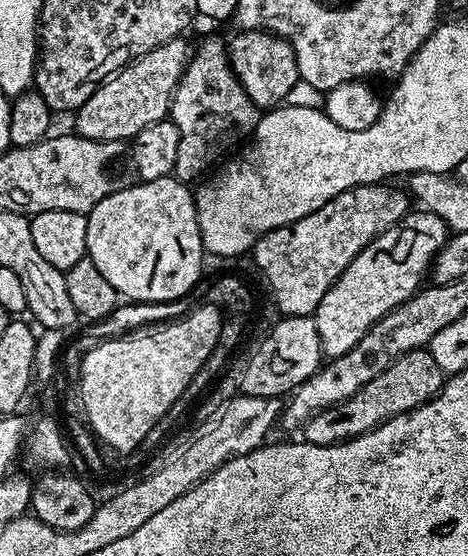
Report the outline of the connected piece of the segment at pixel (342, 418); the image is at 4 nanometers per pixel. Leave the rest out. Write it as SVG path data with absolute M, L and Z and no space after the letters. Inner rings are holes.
M427 348L406 352L398 360L390 363L382 373L374 376L374 380L370 380L362 389L354 392L350 400L318 412L309 422L304 423L303 441L319 446L334 446L338 442L357 438L358 435L373 430L386 419L393 418L395 414L405 414L415 406L422 406L431 398L435 398L444 387L445 381L446 376L442 368L438 368L438 363L434 361L434 356L430 356Z

